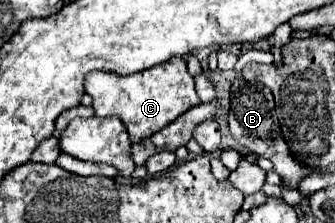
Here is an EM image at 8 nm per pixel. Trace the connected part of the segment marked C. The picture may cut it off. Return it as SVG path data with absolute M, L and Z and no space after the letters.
M171 58L161 66L153 66L153 70L141 70L129 76L89 72L89 78L85 78L85 92L93 98L95 116L119 116L133 144L153 136L157 130L185 114L185 110L199 104L193 76L187 72L187 62L183 58Z

